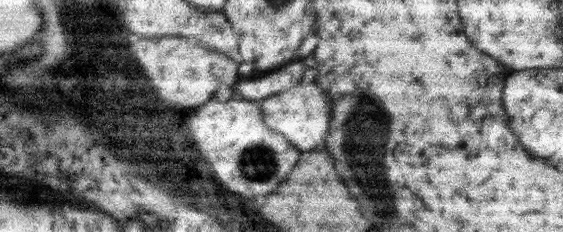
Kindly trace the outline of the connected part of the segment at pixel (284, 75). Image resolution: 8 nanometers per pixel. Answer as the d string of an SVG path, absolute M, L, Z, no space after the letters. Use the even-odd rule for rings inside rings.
M300 63L284 64L278 69L267 71L262 77L237 81L233 89L238 95L242 95L242 99L257 103L300 83L302 73L304 73L304 67Z

